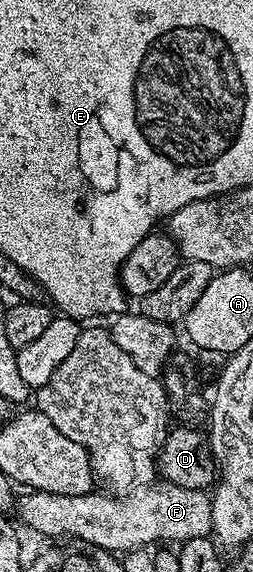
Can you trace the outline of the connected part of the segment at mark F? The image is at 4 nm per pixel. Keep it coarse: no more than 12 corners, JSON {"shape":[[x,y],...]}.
{"shape":[[166,481],[128,499],[28,490],[39,535],[126,553],[212,534],[206,490]]}

